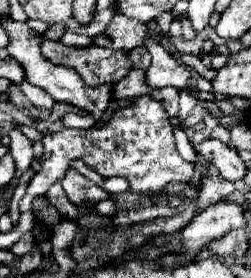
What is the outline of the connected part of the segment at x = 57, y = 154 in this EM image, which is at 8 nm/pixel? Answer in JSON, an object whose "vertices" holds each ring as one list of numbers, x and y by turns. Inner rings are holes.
{"vertices":[[138,96,132,104,116,108,112,118,102,128,64,128,60,132,48,134,42,140,44,154,40,160,40,172,34,174,32,182,26,188,26,194,20,202,20,210,28,212,36,196,44,196,52,184,62,180,72,160,82,160,88,168,96,170,102,178,122,176,130,184,132,194,150,194,160,192,170,182,188,184,194,178,194,164,180,158,174,146,172,122,164,106,150,98]]}

